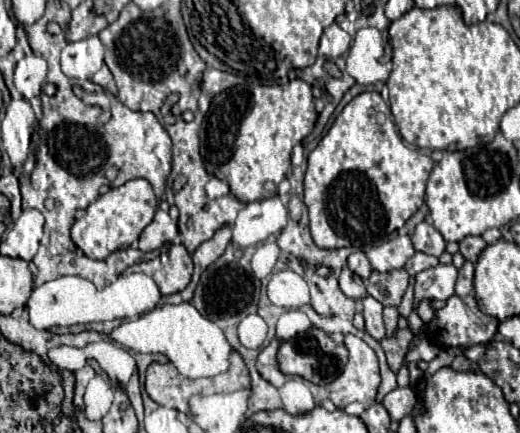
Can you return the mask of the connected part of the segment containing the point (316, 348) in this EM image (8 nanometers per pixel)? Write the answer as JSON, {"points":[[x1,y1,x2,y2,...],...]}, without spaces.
{"points":[[311,328,311,330,307,330,307,334,283,342,279,352,277,352,277,362,279,362,279,370,283,374,291,374,291,376,297,374,297,376,301,376,313,384,329,384,345,368,347,348,343,344,335,344,323,330]]}

